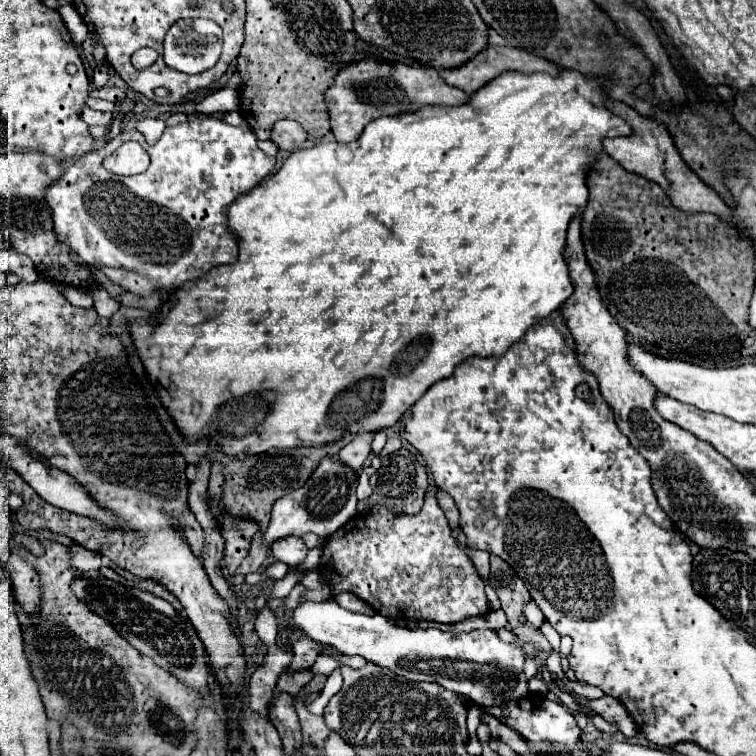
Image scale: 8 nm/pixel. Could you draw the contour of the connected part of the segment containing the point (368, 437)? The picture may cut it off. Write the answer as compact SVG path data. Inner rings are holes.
M359 433L351 443L347 443L341 451L339 451L339 461L345 463L347 467L351 467L353 471L359 471L367 459L367 455L371 453L371 441L373 441L373 433Z

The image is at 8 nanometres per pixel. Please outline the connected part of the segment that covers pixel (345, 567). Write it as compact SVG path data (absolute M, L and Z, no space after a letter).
M431 495L425 497L423 509L413 517L397 517L385 507L377 507L369 515L355 515L325 543L319 573L323 575L325 587L321 591L307 591L301 599L323 601L341 591L351 591L387 619L429 619L437 623L459 623L467 617L485 615L491 609L483 591L483 579L479 577L471 559L457 547L457 541L453 539L447 525L447 517L439 507L437 499Z

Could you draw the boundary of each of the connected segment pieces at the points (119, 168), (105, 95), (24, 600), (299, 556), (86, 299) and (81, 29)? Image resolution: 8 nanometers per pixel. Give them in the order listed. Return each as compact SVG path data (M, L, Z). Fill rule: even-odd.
M128 141L113 155L107 156L107 161L103 161L103 165L111 173L135 175L135 173L143 173L149 167L149 155L139 143ZM141 155L143 155L143 161L141 161Z
M103 87L99 91L91 91L91 95L99 97L99 99L107 99L107 101L119 101L125 93L119 87Z
M11 553L7 567L15 585L17 601L21 603L25 613L33 613L35 607L39 605L39 575L31 565L21 561L15 553Z
M285 537L273 543L271 547L271 555L275 561L283 561L289 567L297 567L305 561L307 557L307 545L303 543L301 537Z
M69 287L63 293L67 297L69 303L79 305L79 307L93 307L93 297L85 291L85 289L77 289L77 287Z
M73 5L59 7L59 13L61 13L61 17L63 17L63 21L65 21L71 37L73 37L73 43L81 45L85 41L85 37L87 37L87 25L83 23L81 15L75 11Z

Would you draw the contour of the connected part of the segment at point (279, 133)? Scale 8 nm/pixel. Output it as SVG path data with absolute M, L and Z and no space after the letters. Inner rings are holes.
M277 121L271 129L271 141L283 151L295 151L307 141L307 133L295 121Z

